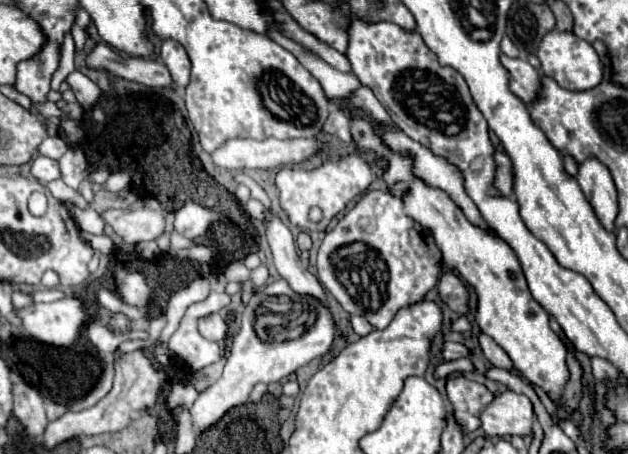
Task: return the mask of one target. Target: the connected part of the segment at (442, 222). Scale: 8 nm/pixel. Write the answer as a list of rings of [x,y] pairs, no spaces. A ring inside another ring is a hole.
[[[351,119],[351,133],[361,147],[371,149],[377,157],[389,159],[385,181],[395,195],[403,197],[405,213],[433,233],[435,243],[443,253],[443,261],[457,269],[461,277],[475,287],[479,297],[477,323],[481,331],[487,333],[499,347],[503,347],[517,371],[521,371],[533,385],[539,385],[543,391],[547,391],[551,399],[557,399],[569,375],[565,365],[567,349],[557,333],[551,331],[547,311],[531,297],[515,251],[499,237],[471,225],[465,219],[463,211],[449,199],[449,195],[439,189],[431,189],[415,179],[411,175],[411,159],[399,157],[391,149],[387,149],[383,141],[373,133],[369,121]],[[405,189],[409,189],[409,193]]]

